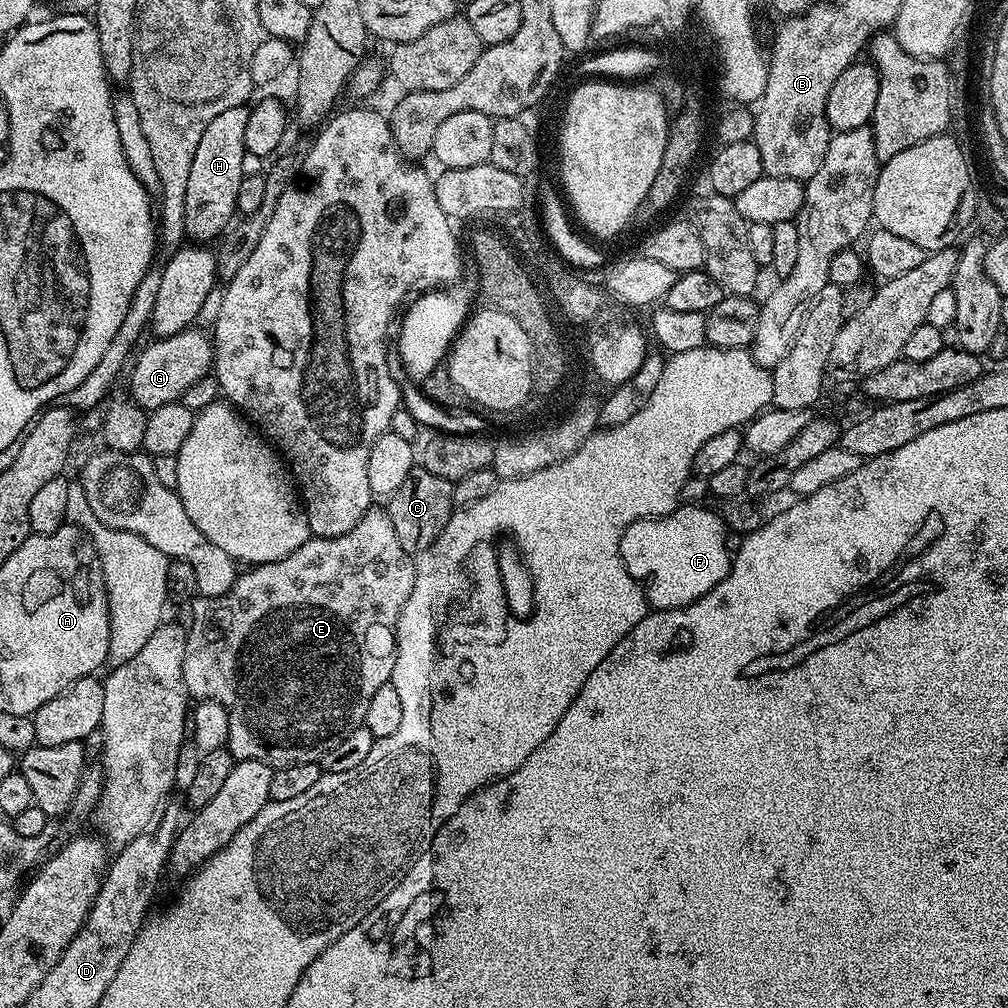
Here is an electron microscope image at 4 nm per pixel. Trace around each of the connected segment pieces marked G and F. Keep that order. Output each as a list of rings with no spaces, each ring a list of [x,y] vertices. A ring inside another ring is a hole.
[[[193,326],[173,336],[161,336],[153,339],[151,341],[153,344],[146,346],[144,344],[139,349],[134,360],[136,365],[132,368],[132,377],[128,380],[127,395],[133,404],[145,410],[151,410],[158,406],[177,403],[186,386],[193,385],[194,382],[198,382],[198,378],[209,375],[213,371],[213,341],[209,333],[207,336],[198,329],[199,327]]]
[[[685,503],[664,516],[635,520],[619,540],[627,572],[645,586],[649,605],[657,611],[684,608],[705,596],[729,572],[728,529],[720,514],[705,505]]]

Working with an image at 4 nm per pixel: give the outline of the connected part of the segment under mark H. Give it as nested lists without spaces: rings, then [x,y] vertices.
[[[230,106],[230,110],[222,110],[222,114],[213,118],[210,126],[202,130],[202,142],[198,142],[198,150],[194,150],[190,179],[186,181],[186,230],[189,241],[215,241],[237,215],[238,188],[246,175],[244,131],[248,113],[249,109],[245,106]]]

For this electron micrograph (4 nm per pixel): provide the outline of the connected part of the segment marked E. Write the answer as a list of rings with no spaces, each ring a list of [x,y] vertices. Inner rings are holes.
[[[383,507],[368,509],[348,533],[340,537],[309,538],[294,554],[278,562],[258,564],[241,571],[232,584],[232,589],[221,596],[200,596],[192,601],[192,628],[187,629],[186,658],[182,662],[182,678],[193,701],[213,700],[226,710],[230,718],[230,734],[226,745],[233,761],[257,760],[266,762],[273,770],[289,768],[295,764],[315,764],[323,761],[324,756],[339,746],[354,730],[364,727],[366,710],[370,710],[370,698],[378,694],[382,685],[389,683],[396,661],[396,624],[400,620],[400,611],[406,606],[416,581],[416,561],[413,553],[402,550],[398,542],[398,533],[394,531],[394,522],[390,522]]]

